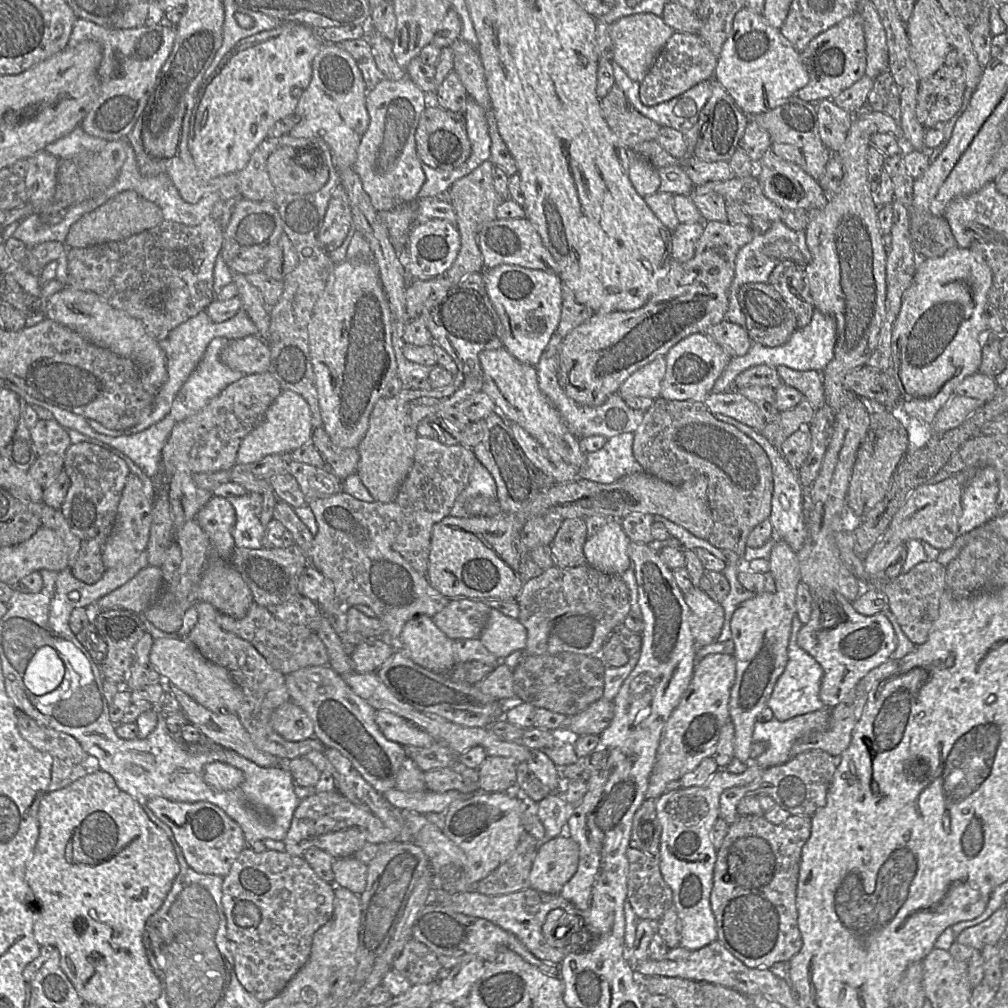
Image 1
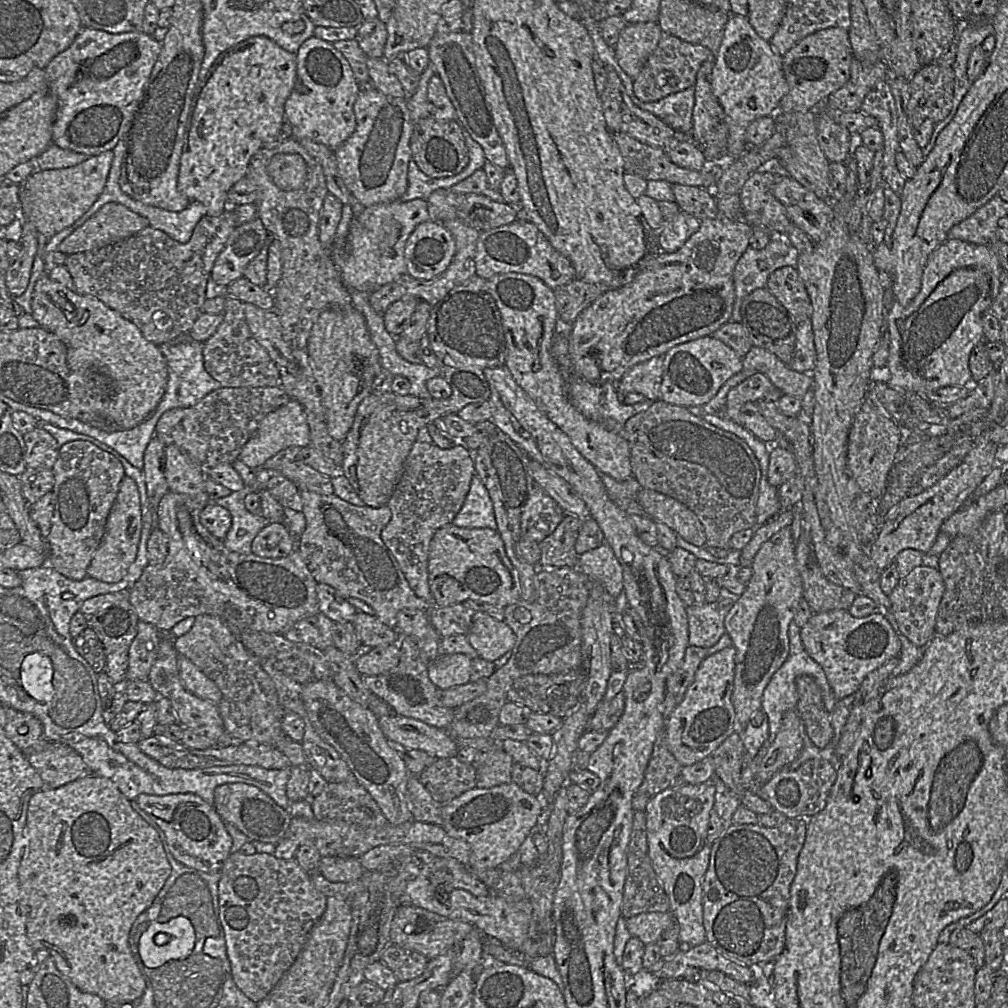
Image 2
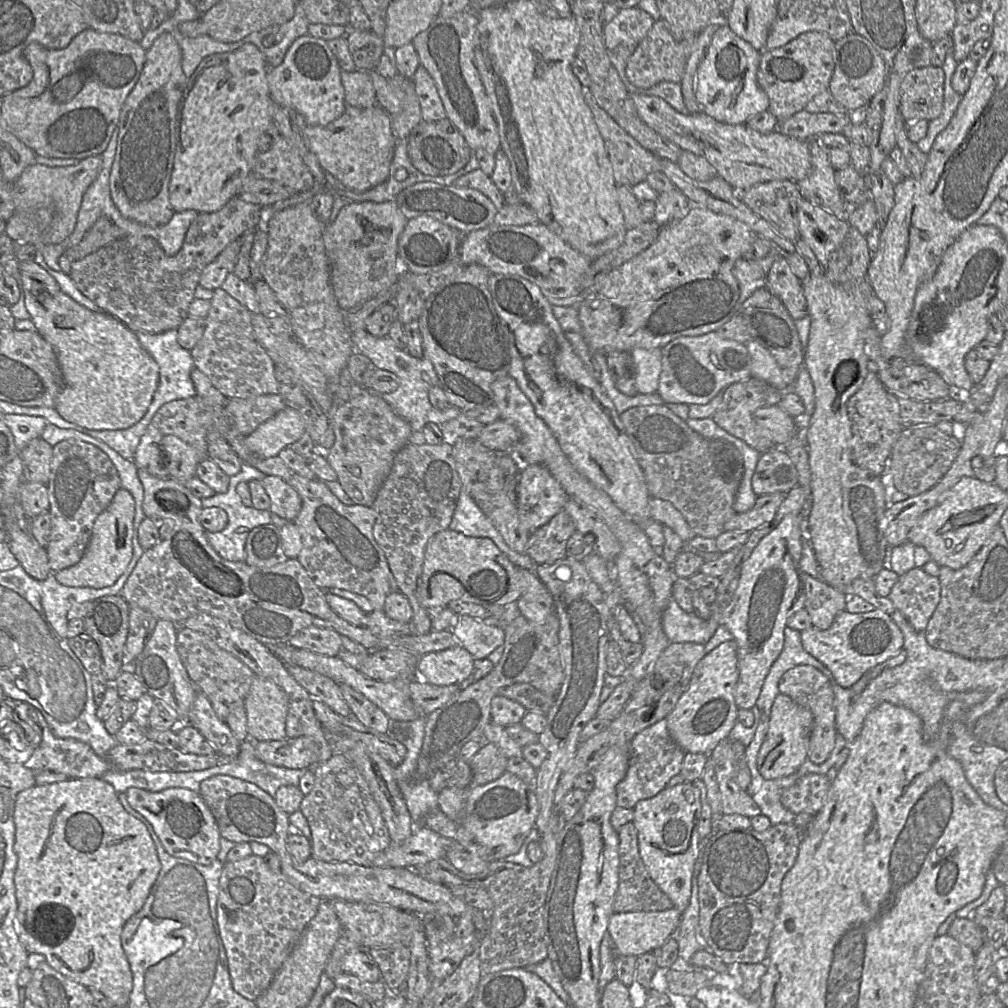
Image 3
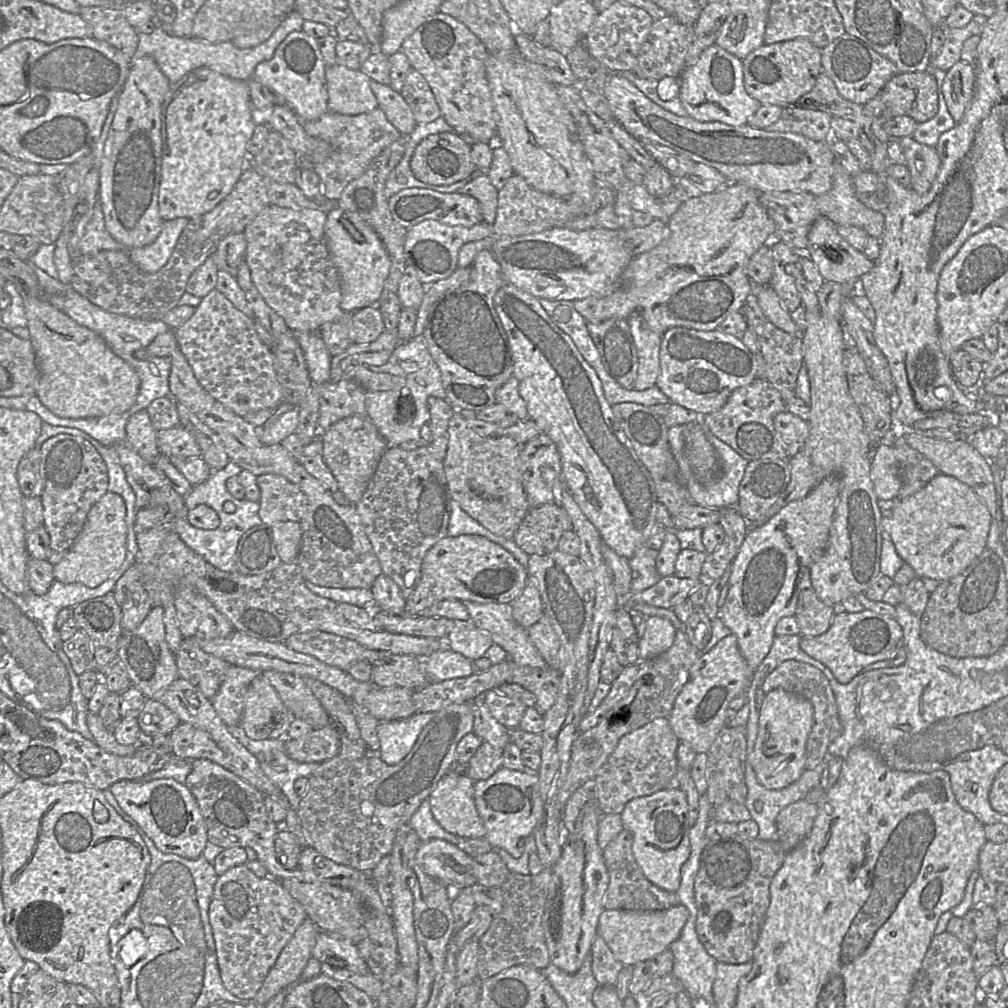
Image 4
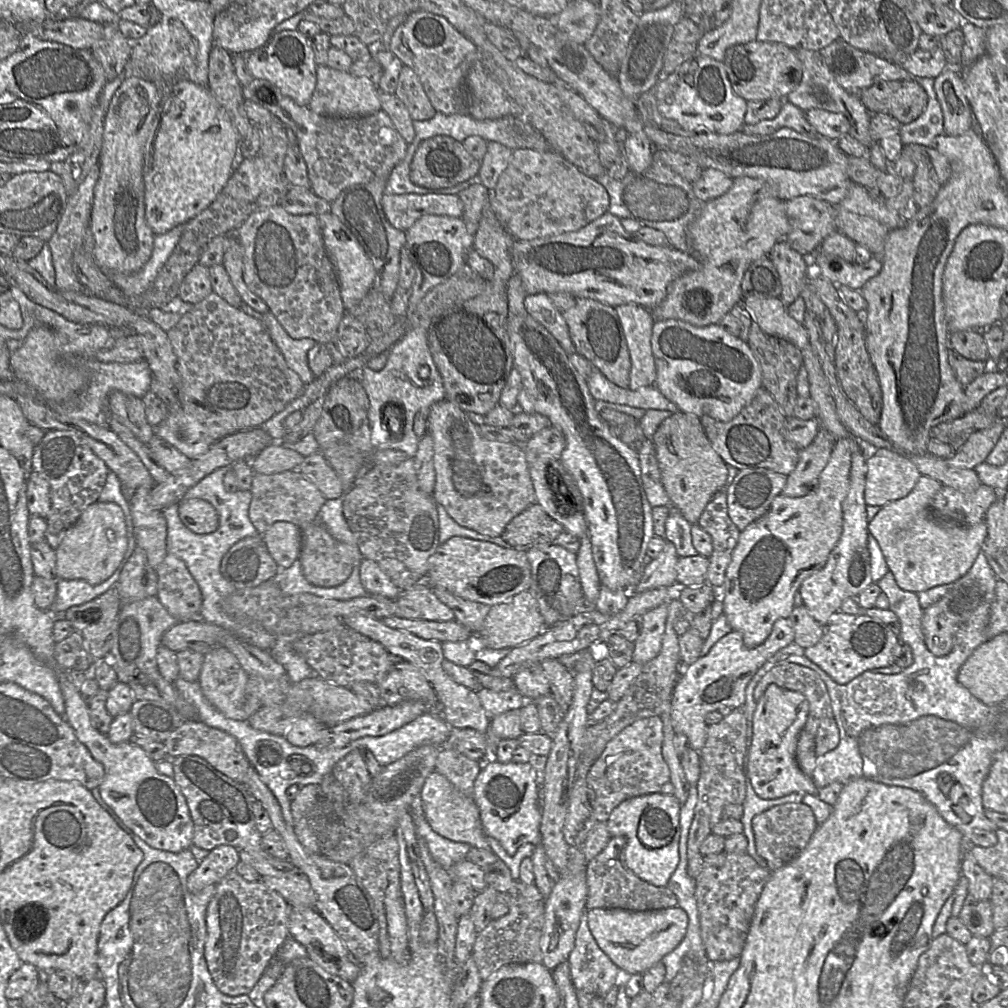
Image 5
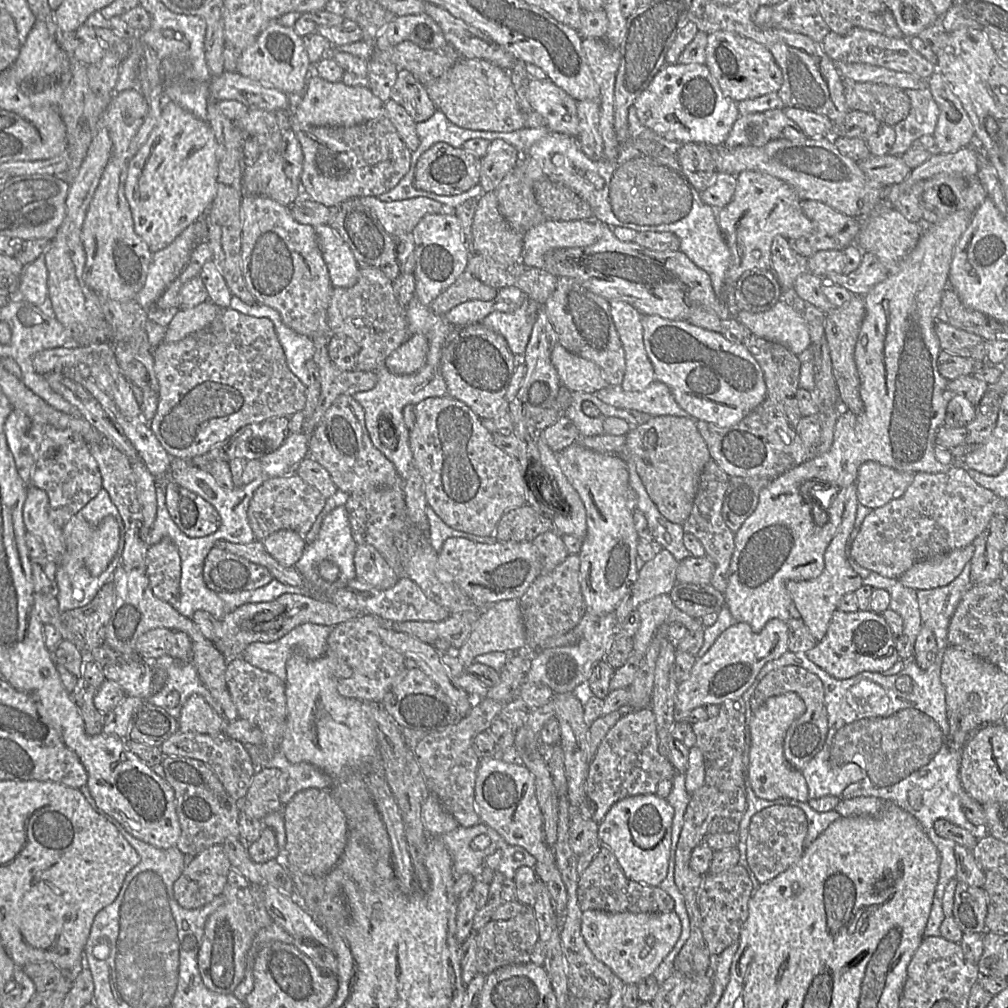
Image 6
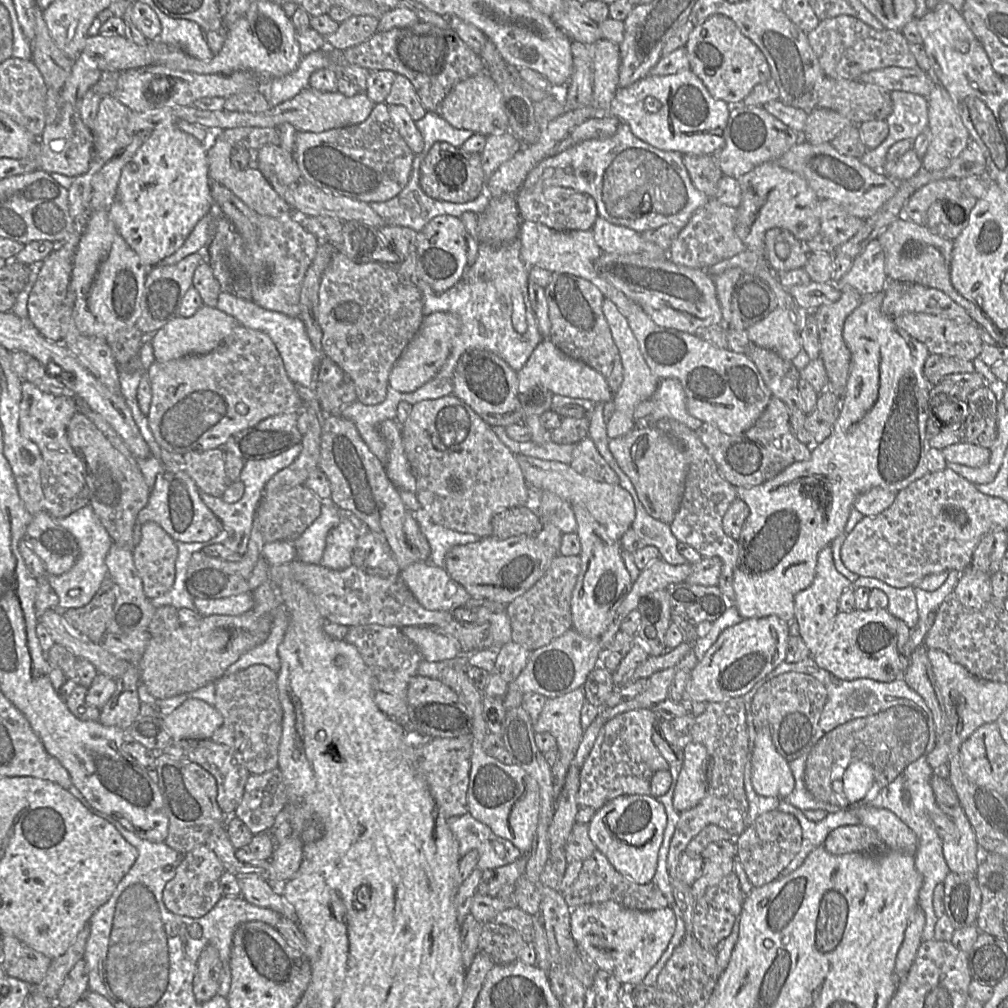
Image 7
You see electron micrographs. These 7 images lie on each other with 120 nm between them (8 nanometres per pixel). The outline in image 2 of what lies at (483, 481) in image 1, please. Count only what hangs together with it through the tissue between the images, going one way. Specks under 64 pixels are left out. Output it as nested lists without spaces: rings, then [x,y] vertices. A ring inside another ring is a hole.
[[[474,475],[469,491],[452,524],[461,528],[490,528],[497,530],[493,504],[481,479]]]

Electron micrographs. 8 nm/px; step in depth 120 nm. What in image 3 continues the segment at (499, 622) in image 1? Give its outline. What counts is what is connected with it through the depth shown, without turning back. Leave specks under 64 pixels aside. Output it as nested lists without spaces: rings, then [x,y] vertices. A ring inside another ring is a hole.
[[[468,615],[459,616],[451,632],[457,640],[457,646],[467,650],[475,659],[488,658],[505,641],[502,627]]]

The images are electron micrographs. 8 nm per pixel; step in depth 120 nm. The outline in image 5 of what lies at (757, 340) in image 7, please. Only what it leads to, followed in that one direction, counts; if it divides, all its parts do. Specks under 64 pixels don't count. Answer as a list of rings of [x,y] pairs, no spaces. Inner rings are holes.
[[[748,297],[744,302],[750,320],[755,320],[764,333],[786,339],[800,350],[808,344],[804,325],[789,315],[780,297]]]

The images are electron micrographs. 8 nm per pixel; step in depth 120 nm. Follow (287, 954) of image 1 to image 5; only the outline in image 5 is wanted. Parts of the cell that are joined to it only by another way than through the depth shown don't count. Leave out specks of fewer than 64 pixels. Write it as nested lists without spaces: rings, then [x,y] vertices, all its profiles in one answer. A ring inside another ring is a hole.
[[[235,870],[217,885],[206,911],[205,959],[218,989],[228,996],[248,995],[283,942],[288,930],[290,905],[264,882],[248,882]]]

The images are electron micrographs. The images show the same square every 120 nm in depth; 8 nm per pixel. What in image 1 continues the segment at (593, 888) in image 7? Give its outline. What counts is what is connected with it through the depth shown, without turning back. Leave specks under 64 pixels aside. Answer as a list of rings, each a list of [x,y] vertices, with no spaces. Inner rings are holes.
[[[646,799],[637,809],[626,855],[629,861],[627,901],[639,920],[658,921],[673,904],[673,894],[659,867],[661,825],[657,819],[655,800]]]

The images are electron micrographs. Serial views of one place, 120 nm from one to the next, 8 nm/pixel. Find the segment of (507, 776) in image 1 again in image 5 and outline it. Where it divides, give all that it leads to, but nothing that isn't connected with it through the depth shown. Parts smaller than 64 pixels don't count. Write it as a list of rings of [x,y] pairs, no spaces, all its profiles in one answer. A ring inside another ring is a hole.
[[[521,708],[512,709],[499,715],[491,716],[486,731],[486,761],[495,760],[495,752],[502,739],[518,739],[523,733],[521,724]]]

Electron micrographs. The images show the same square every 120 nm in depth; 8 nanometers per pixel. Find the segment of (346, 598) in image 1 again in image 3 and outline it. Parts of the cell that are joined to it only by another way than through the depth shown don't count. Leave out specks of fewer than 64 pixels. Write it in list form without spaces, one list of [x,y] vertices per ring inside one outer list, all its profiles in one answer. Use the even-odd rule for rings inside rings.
[[[233,425],[222,435],[242,463],[248,464],[265,476],[278,476],[291,485],[300,495],[302,508],[296,517],[302,550],[297,559],[313,583],[320,589],[338,588],[367,598],[374,611],[383,611],[386,597],[398,590],[384,551],[373,536],[376,512],[372,507],[343,504],[319,479],[307,479],[292,471],[278,457],[261,458],[244,445],[246,436],[239,435]]]

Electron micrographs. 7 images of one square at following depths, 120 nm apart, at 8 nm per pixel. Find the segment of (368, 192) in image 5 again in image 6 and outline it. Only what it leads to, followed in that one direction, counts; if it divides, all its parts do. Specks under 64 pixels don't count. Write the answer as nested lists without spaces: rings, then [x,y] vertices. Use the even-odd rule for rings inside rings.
[[[358,197],[349,198],[334,209],[329,225],[350,247],[360,267],[375,267],[394,281],[401,273],[396,255],[395,237],[387,233],[376,214],[361,203]]]

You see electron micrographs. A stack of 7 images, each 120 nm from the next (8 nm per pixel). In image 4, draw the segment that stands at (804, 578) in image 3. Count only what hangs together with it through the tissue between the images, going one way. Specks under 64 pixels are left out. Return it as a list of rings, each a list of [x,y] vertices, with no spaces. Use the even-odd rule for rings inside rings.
[[[813,588],[800,590],[795,618],[802,637],[815,637],[825,633],[840,606],[823,602]]]

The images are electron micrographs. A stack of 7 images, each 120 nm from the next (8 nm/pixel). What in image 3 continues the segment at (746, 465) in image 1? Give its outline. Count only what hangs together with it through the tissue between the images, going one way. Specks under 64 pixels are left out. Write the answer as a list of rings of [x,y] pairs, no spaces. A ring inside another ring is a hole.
[[[666,404],[629,408],[619,416],[632,443],[634,456],[644,473],[651,498],[670,502],[683,515],[696,535],[716,539],[724,532],[725,523],[737,513],[733,505],[744,472],[740,451],[726,440],[701,436],[687,425],[686,420],[674,414]]]

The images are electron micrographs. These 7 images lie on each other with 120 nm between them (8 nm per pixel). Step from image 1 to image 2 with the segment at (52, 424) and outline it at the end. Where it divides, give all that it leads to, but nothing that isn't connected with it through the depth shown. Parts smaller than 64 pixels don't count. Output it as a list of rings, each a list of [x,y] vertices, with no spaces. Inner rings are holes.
[[[37,426],[24,435],[27,469],[52,469],[59,455],[57,440],[42,427]]]

